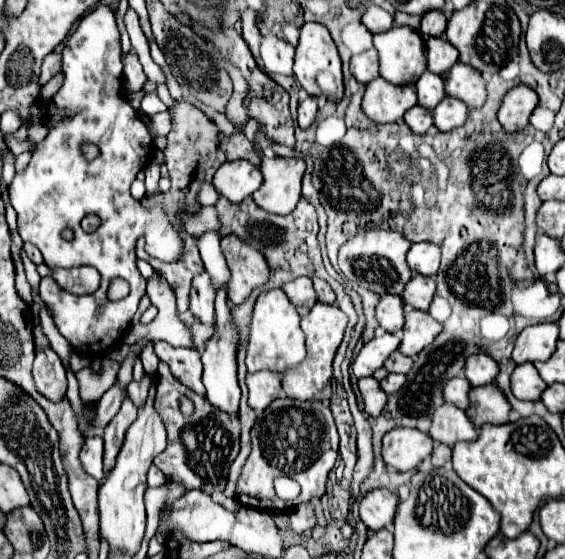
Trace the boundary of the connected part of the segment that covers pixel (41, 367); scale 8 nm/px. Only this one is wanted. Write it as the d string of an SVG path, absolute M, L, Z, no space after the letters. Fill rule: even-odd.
M51 347L35 349L33 379L35 379L35 385L39 387L39 393L45 395L47 399L59 401L59 397L65 397L65 391L67 391L65 367Z

